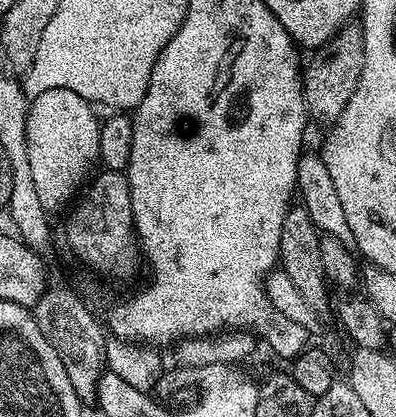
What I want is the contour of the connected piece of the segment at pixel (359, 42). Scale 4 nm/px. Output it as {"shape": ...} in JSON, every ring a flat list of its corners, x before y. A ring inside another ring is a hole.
{"shape":[[347,24,339,30,332,41,326,43,324,52,315,53,302,75,302,91,306,108,311,119,319,118,325,124,334,123,348,108,352,92,360,84,360,72,364,72,364,40,362,28,358,24],[326,53,326,54,322,54]]}

